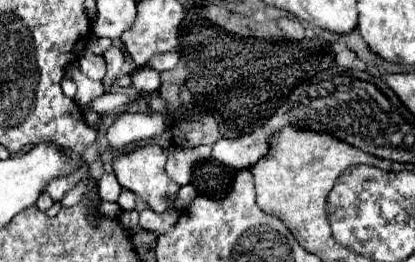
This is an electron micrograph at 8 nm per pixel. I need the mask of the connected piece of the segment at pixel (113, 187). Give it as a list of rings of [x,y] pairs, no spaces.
[[[113,173],[111,175],[103,175],[99,179],[99,197],[101,197],[101,201],[117,201],[121,189],[123,187],[119,185],[119,181],[115,179]]]

